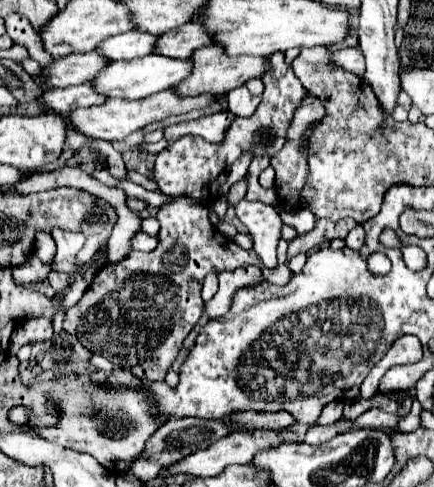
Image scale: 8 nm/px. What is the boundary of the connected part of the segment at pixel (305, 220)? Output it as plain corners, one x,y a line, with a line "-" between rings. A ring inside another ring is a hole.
274,205
274,207
278,209
278,215
282,217
282,223
294,227
298,235
308,233
308,231
314,227
314,223
316,223
316,217
314,217
308,209
302,209
302,207
300,207
300,209
286,211
286,209
282,209
280,205

